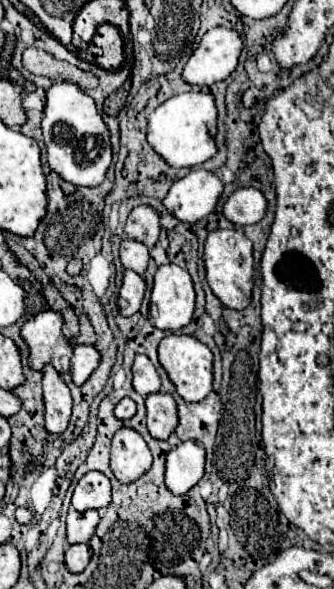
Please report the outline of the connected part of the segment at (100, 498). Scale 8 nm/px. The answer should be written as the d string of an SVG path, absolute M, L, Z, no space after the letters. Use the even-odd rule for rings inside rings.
M99 471L85 473L73 491L73 507L79 513L85 513L87 509L103 509L109 503L111 503L109 479Z

